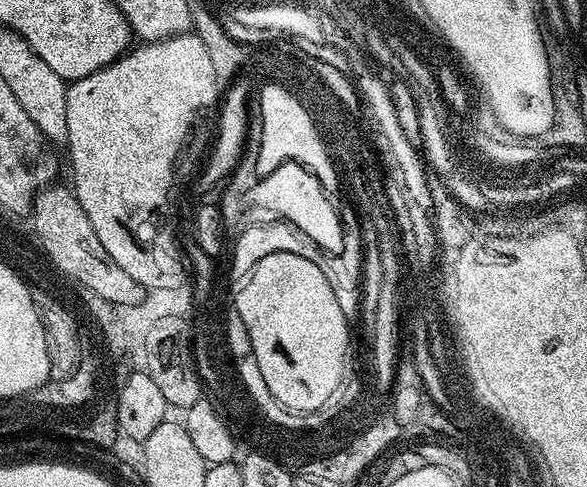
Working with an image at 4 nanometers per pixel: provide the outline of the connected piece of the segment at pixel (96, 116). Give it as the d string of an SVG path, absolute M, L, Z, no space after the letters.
M193 33L184 35L173 35L170 39L161 39L159 43L143 42L142 47L135 46L127 50L125 55L121 55L116 62L109 67L101 67L96 73L92 73L87 79L73 80L66 88L66 100L68 101L68 133L65 144L70 147L70 167L74 170L74 183L72 190L78 199L78 204L88 213L88 221L92 221L92 229L96 229L96 237L100 237L100 245L108 249L108 257L128 273L128 277L133 277L140 281L143 289L150 287L154 291L174 291L182 282L187 282L188 267L184 263L178 267L178 260L184 257L183 252L174 251L175 244L170 243L170 227L166 227L166 179L170 179L170 174L175 172L170 167L170 159L180 159L182 152L182 142L186 139L186 134L190 131L190 126L194 123L194 114L202 111L205 107L210 107L219 102L220 82L215 70L212 69L211 58L204 49L204 44L200 37Z

